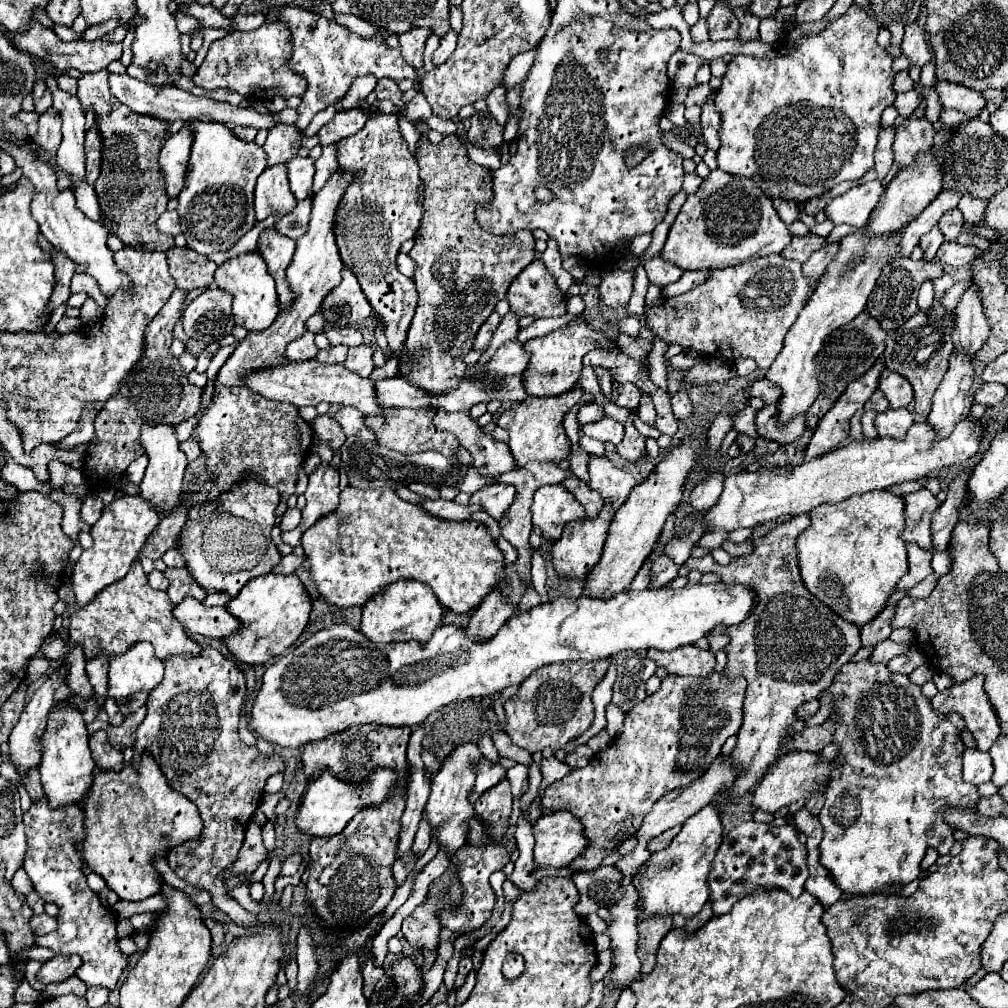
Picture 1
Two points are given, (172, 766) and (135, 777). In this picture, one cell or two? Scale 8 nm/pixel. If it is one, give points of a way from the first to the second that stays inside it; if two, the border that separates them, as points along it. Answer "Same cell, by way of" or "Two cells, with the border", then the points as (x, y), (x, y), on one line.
Two cells, with the border (132, 761), (132, 765), (138, 768), (141, 753), (149, 753), (149, 755), (154, 757), (156, 764), (164, 773), (169, 785), (176, 792), (180, 793)

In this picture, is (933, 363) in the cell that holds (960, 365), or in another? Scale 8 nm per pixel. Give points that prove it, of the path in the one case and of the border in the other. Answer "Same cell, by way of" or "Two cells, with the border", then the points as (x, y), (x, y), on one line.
Two cells, with the border (925, 420), (930, 415), (932, 398), (938, 389), (939, 383), (944, 379), (948, 371), (949, 359), (953, 349), (955, 349)

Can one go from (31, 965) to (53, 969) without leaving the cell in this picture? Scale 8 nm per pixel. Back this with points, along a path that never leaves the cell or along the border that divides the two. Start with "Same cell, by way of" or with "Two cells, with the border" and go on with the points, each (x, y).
Two cells, with the border (42, 964), (42, 967), (38, 970), (38, 973), (36, 974), (36, 978), (40, 982), (43, 982), (45, 985)

